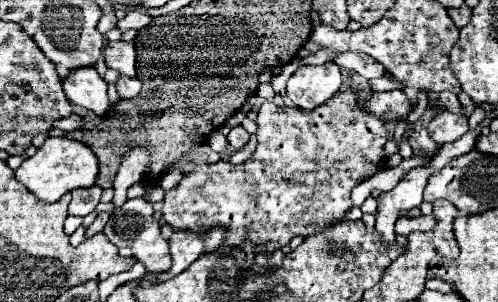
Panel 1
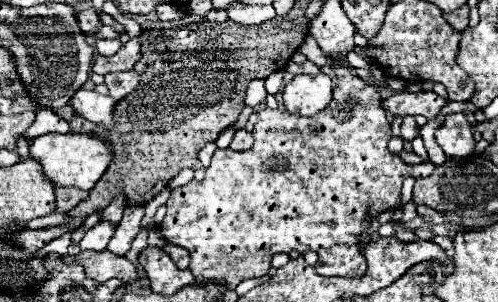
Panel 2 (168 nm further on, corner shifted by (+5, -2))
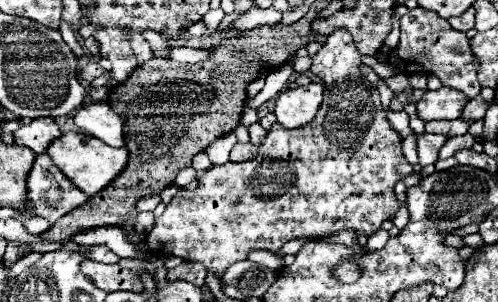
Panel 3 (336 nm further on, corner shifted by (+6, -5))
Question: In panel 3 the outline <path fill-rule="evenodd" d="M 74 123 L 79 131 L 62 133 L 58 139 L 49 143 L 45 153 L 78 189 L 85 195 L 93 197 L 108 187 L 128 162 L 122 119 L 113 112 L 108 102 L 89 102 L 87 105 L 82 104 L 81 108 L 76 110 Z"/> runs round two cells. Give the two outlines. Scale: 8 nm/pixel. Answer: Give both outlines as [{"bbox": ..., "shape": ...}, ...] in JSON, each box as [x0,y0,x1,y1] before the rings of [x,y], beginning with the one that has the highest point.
[{"bbox":[74,102,124,147],"shape":[[[108,102],[82,104],[74,114],[74,123],[80,132],[97,137],[111,147],[124,147],[123,123]]]},{"bbox":[45,131,128,197],"shape":[[[80,131],[62,133],[58,139],[49,143],[45,153],[53,160],[54,165],[60,169],[61,173],[89,197],[93,197],[108,187],[109,183],[119,175],[128,162],[128,152],[125,146],[111,147],[97,137],[91,137],[91,135]]]}]

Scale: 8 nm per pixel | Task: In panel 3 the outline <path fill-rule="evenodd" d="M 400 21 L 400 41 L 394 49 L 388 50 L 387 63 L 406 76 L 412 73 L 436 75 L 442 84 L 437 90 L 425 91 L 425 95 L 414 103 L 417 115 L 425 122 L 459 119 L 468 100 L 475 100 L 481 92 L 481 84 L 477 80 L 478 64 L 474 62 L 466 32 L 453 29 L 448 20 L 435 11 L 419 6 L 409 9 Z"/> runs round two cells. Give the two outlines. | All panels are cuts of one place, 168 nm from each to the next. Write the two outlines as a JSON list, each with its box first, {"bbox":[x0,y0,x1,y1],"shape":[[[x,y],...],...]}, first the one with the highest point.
[{"bbox":[387,7,481,100],"shape":[[[415,7],[409,9],[400,19],[400,41],[393,49],[388,50],[387,63],[398,71],[408,74],[425,73],[436,75],[444,87],[461,91],[466,100],[478,98],[481,84],[477,80],[478,64],[474,62],[473,54],[466,32],[450,27],[448,20],[437,15],[435,11]]]},{"bbox":[414,87,468,121],"shape":[[[440,87],[437,90],[428,90],[425,95],[414,103],[417,105],[417,115],[423,121],[459,119],[468,103],[461,91],[450,87]]]}]

